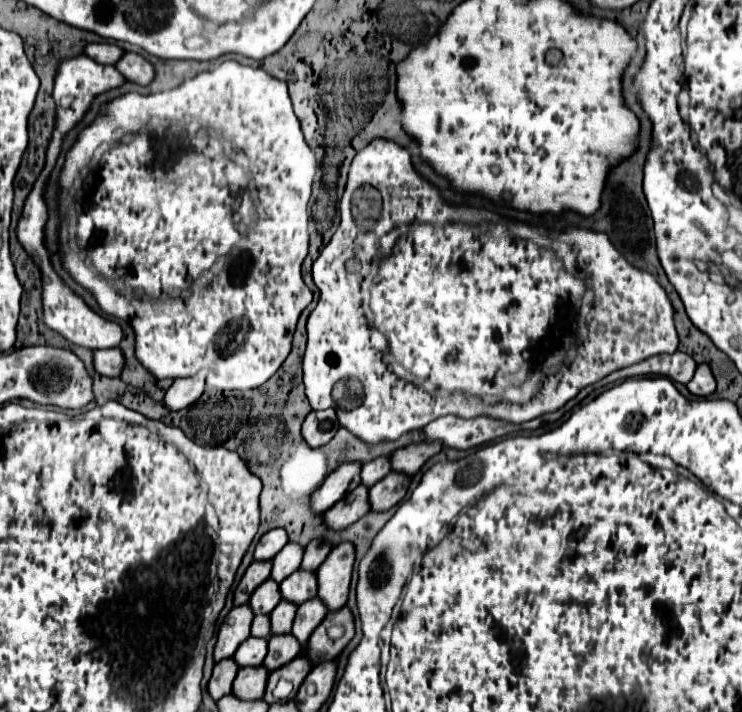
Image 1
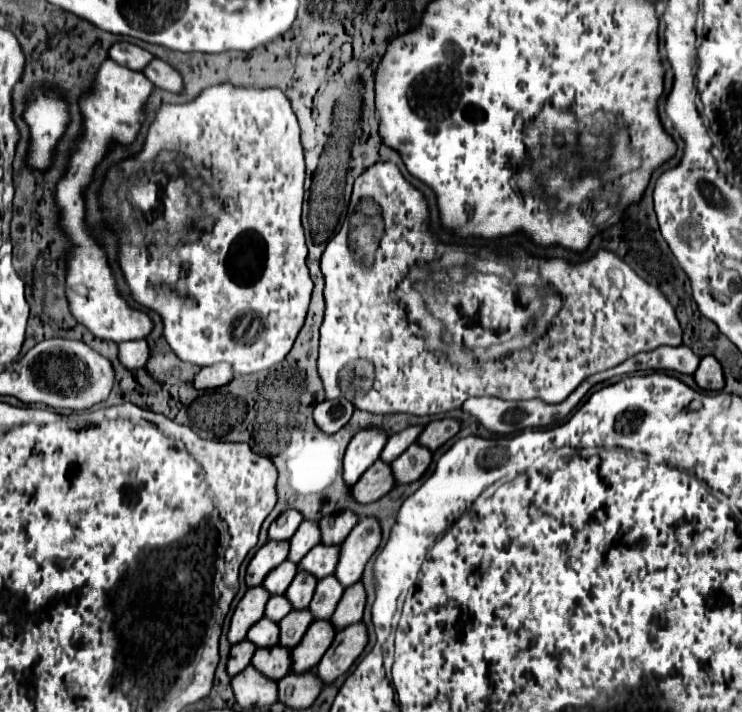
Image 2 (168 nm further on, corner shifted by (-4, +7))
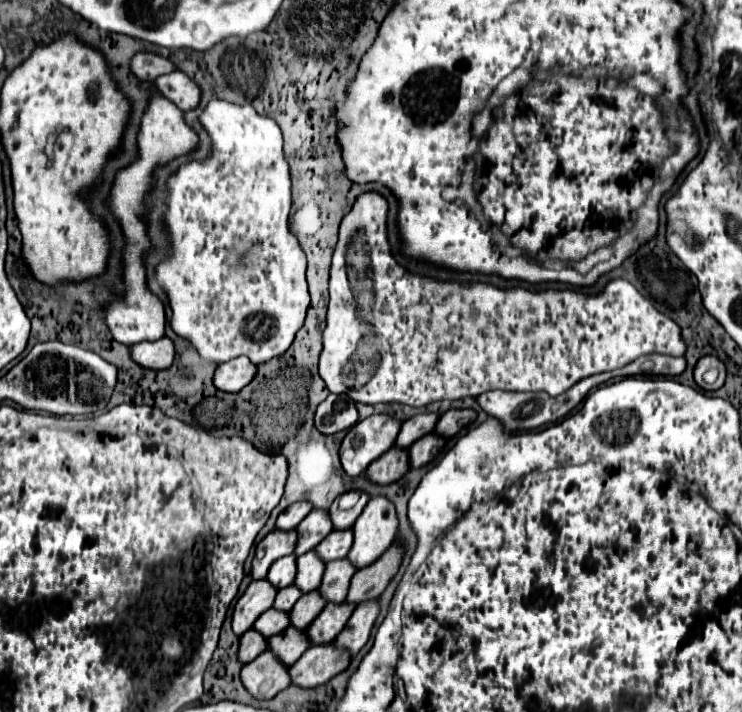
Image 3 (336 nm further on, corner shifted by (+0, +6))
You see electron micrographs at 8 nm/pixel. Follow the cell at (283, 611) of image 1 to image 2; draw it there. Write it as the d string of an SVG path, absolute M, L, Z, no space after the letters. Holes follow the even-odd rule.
M296 573L292 585L286 589L286 599L290 601L292 609L306 609L312 595L314 595L314 587L316 587L316 577L308 575L308 573Z

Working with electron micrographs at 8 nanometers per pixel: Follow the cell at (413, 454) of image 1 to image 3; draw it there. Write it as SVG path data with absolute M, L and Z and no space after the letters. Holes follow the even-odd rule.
M452 408L440 416L434 432L440 432L444 438L452 438L454 434L458 434L464 426L472 424L474 420L476 420L476 412L472 408L464 408L464 410Z

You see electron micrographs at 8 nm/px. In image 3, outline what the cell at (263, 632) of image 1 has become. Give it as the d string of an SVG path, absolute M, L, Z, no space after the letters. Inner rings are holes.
M286 586L286 588L280 588L278 590L278 596L276 596L276 602L274 602L274 608L276 610L284 610L284 612L290 612L292 606L296 604L296 600L302 596L302 592L298 590L298 586Z

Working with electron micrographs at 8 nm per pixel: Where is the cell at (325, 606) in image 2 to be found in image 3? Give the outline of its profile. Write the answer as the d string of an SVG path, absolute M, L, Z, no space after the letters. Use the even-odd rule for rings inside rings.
M348 558L328 562L324 580L320 584L320 592L324 594L324 598L328 602L344 602L354 572L356 568L352 568L352 562Z

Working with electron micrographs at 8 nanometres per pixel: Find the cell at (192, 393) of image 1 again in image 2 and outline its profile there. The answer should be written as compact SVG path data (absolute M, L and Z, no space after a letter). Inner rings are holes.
M212 365L212 367L202 367L192 385L196 389L214 389L214 387L222 387L232 379L232 371L228 369L228 365Z

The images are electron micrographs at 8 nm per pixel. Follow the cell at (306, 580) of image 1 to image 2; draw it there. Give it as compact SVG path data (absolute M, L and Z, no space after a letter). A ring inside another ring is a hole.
M316 545L298 563L298 571L306 571L306 573L314 575L316 579L324 579L324 577L332 575L332 569L336 567L336 549L338 549L338 545L334 545L334 547Z

